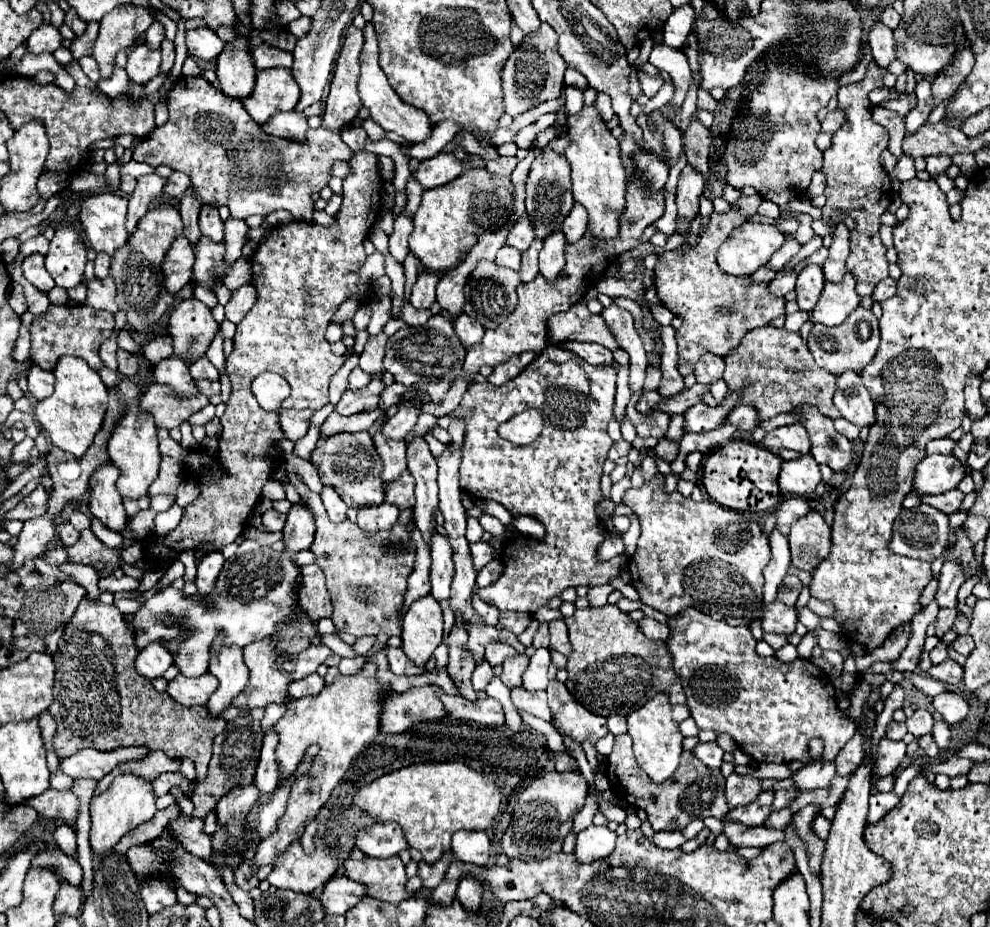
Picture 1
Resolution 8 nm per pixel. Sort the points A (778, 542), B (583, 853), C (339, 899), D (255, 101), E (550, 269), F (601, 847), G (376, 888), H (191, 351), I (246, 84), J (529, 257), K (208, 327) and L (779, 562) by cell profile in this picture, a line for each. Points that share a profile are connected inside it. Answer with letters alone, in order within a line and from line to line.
A L
B F
C
D
E
G
H K
I
J

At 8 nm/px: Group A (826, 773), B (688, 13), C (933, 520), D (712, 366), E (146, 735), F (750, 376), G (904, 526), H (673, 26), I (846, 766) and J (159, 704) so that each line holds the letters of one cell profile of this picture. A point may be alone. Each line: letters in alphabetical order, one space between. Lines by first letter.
A
B H
C G
D
E J
F
I

